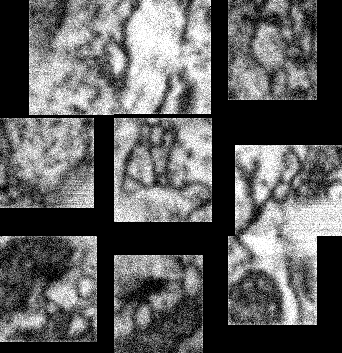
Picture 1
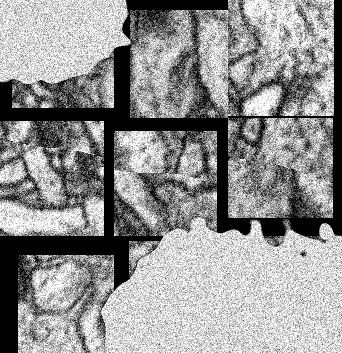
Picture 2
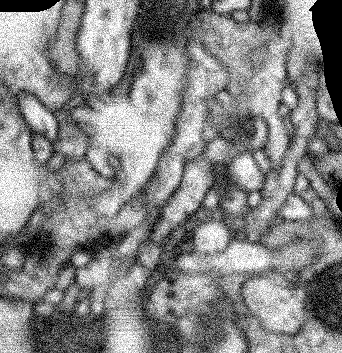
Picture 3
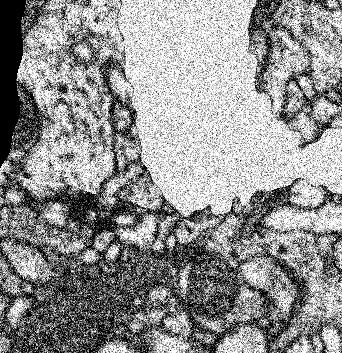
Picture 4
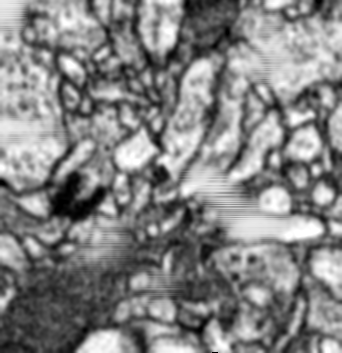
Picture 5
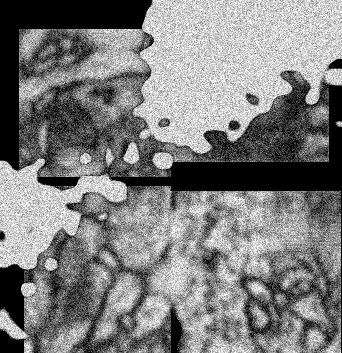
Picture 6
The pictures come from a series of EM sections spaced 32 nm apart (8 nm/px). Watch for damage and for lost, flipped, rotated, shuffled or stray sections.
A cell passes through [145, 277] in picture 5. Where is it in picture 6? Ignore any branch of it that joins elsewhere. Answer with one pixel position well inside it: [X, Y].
[318, 117]

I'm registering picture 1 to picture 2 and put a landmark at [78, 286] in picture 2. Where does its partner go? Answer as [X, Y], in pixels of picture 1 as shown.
[302, 277]

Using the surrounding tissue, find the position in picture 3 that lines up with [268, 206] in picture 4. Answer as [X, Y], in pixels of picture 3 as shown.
[176, 252]

